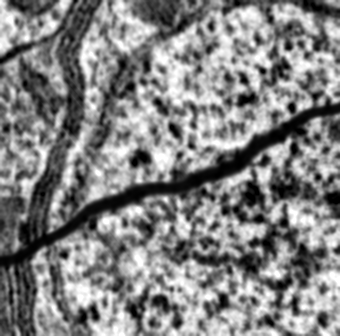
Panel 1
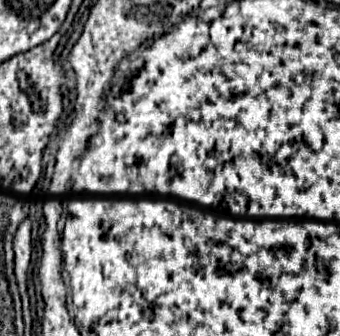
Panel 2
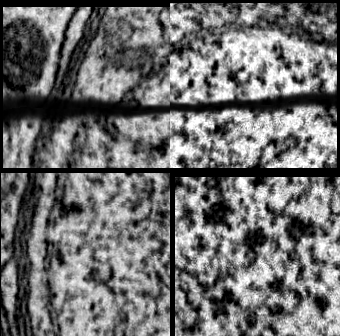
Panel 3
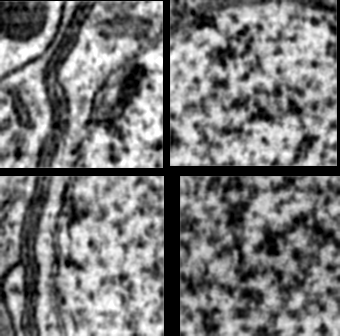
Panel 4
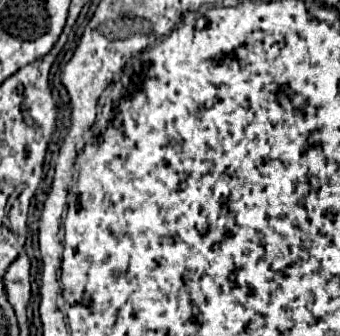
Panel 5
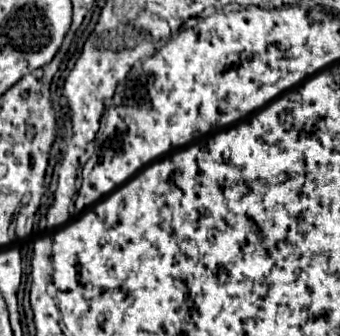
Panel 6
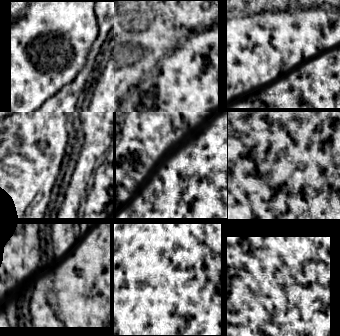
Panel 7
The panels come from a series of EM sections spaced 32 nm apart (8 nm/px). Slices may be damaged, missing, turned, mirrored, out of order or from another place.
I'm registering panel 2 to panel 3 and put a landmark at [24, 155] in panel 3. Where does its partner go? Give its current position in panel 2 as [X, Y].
[32, 148]

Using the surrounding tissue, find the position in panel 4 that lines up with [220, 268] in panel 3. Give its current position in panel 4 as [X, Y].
[241, 268]

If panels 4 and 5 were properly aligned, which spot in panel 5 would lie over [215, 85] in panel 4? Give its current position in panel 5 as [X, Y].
[218, 87]

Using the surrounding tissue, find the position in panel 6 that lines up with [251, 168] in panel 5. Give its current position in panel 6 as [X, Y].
[245, 154]

